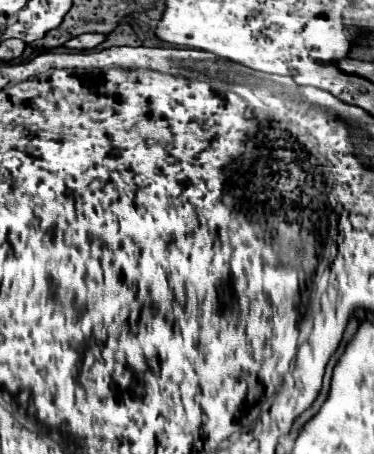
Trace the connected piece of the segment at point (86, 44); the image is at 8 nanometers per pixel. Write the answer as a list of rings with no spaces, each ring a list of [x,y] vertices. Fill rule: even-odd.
[[[82,34],[82,36],[66,42],[66,48],[70,48],[70,50],[92,50],[104,40],[106,40],[104,34]]]

